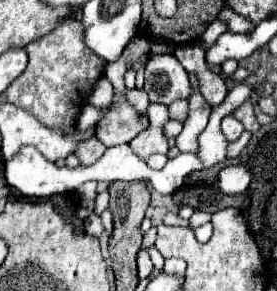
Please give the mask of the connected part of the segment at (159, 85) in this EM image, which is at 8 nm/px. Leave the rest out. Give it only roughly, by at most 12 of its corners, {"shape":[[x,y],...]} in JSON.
{"shape":[[174,54],[150,56],[144,90],[150,102],[190,98],[188,72]]}

